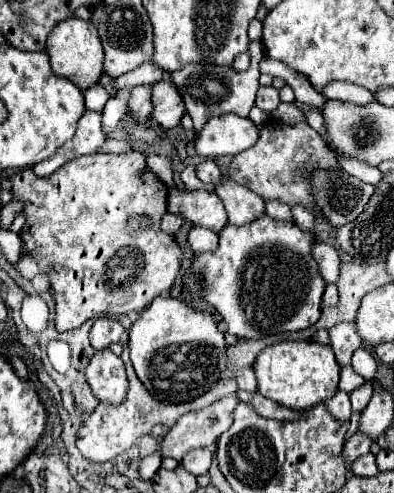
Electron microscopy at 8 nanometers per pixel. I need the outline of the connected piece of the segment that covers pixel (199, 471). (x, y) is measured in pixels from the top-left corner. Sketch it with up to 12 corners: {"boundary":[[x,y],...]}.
{"boundary":[[195,449],[183,455],[181,465],[193,473],[209,471],[213,453]]}

